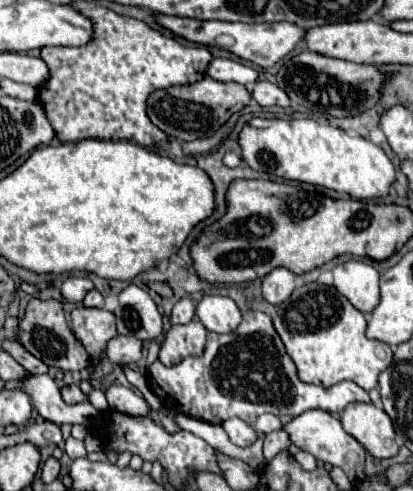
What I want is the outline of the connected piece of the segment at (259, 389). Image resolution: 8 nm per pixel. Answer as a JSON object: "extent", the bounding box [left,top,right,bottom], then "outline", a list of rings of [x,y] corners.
{"extent":[147,311,371,423],"outline":[[[247,311],[241,325],[229,335],[209,333],[201,357],[187,357],[173,367],[165,367],[157,359],[147,369],[147,383],[169,411],[203,419],[207,423],[223,423],[229,417],[241,417],[247,423],[255,423],[263,413],[297,417],[307,409],[341,413],[347,403],[371,403],[369,393],[355,381],[341,381],[333,387],[299,381],[297,367],[289,359],[271,317],[261,311]]]}

